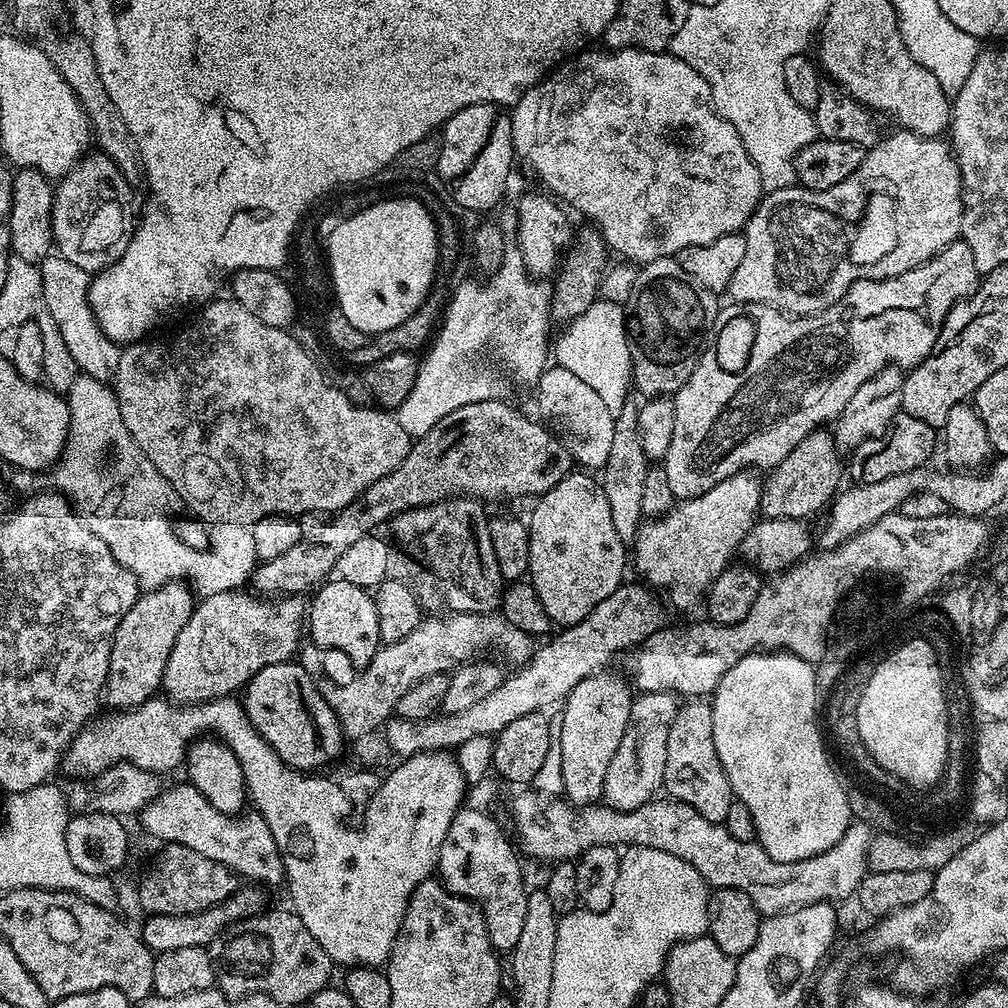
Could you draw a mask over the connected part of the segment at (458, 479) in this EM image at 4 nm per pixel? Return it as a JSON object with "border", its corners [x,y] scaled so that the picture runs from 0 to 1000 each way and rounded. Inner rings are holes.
{"border":[[[499,396],[466,399],[466,403],[458,403],[450,407],[450,411],[442,411],[438,419],[435,419],[422,433],[410,439],[409,445],[399,454],[399,458],[387,470],[375,474],[351,498],[328,513],[326,518],[318,519],[312,534],[302,534],[285,550],[255,559],[248,576],[249,582],[263,593],[297,592],[298,587],[309,588],[314,581],[322,578],[332,568],[335,554],[339,554],[355,534],[372,529],[376,520],[384,521],[396,508],[406,508],[412,504],[424,504],[426,500],[436,500],[445,494],[471,494],[477,498],[483,496],[508,496],[511,492],[528,492],[535,494],[544,488],[558,474],[568,467],[569,457],[566,449],[555,436],[535,416],[523,417],[512,405],[499,401]]]}

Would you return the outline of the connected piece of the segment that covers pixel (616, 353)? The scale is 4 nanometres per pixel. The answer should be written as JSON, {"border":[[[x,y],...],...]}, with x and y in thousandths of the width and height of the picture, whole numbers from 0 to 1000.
{"border":[[[593,296],[573,315],[564,317],[556,335],[550,339],[550,357],[553,362],[561,364],[566,370],[577,375],[598,396],[605,411],[609,414],[617,407],[617,403],[624,400],[623,385],[628,384],[627,380],[627,352],[623,346],[623,327],[621,324],[621,310],[618,305],[604,298]]]}

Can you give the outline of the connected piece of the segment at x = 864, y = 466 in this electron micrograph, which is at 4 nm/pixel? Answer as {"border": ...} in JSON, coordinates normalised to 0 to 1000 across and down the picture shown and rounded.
{"border":[[[894,407],[875,432],[855,438],[855,442],[851,442],[844,448],[842,456],[845,457],[840,457],[839,468],[841,472],[846,472],[849,480],[875,478],[875,474],[887,474],[887,470],[899,470],[908,464],[918,463],[928,444],[930,447],[930,426],[915,419],[915,415],[907,415]]]}

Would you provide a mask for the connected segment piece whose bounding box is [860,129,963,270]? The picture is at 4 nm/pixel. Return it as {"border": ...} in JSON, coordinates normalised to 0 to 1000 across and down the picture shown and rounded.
{"border":[[[892,128],[881,137],[876,136],[867,143],[857,155],[857,169],[853,173],[879,173],[881,179],[901,179],[901,190],[905,190],[905,258],[895,256],[895,266],[909,266],[925,258],[938,244],[947,241],[953,226],[953,173],[947,152],[941,142],[930,136],[907,134],[903,130]]]}

